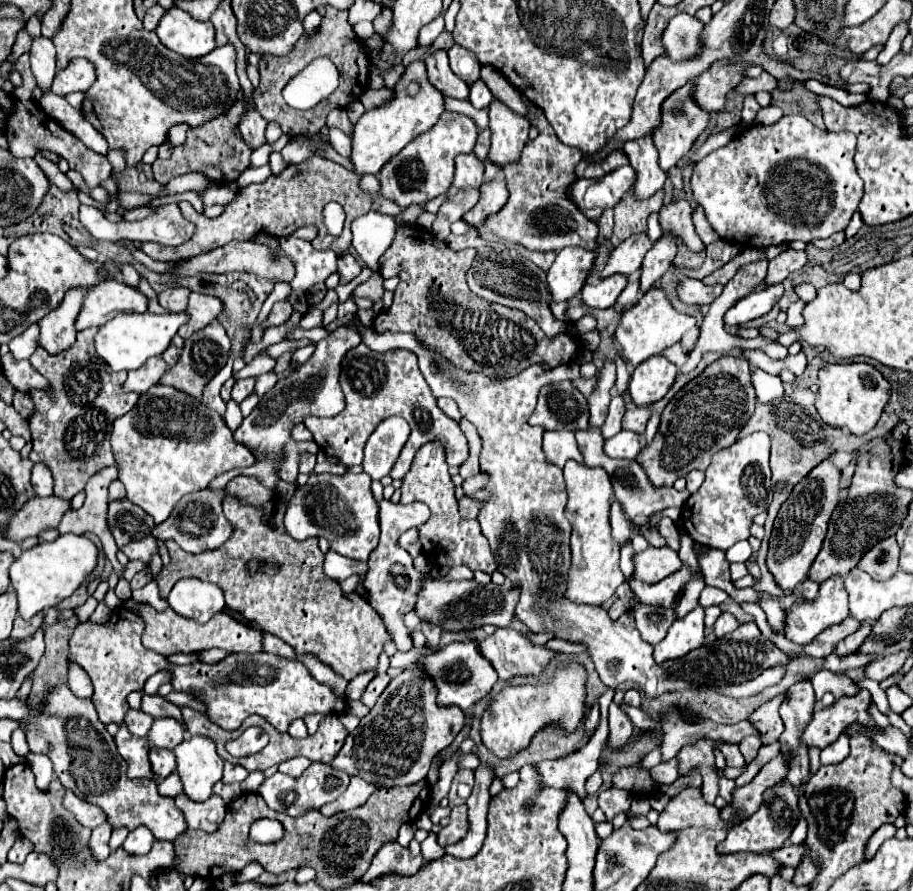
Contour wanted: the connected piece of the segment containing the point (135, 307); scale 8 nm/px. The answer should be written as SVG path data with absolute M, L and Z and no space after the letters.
M105 281L95 285L81 305L81 311L75 321L75 329L83 331L89 327L103 325L103 321L113 319L117 313L145 313L147 297L121 281Z

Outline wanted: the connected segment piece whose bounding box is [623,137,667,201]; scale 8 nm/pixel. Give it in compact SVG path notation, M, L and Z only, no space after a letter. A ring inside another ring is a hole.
M645 137L645 141L629 141L623 153L637 173L633 183L633 197L641 201L655 195L663 187L667 175L657 165L657 149L653 145L653 139Z

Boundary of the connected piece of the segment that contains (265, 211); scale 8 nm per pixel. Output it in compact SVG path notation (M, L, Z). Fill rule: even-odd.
M311 157L309 161L305 161L301 165L289 165L277 177L269 177L263 183L253 183L253 185L239 189L237 199L231 205L227 205L225 213L217 219L207 219L205 215L197 215L197 211L191 207L191 203L181 201L179 209L181 209L183 217L195 225L193 237L179 247L165 247L159 243L141 243L139 249L145 255L149 255L151 259L157 259L155 255L165 255L157 261L178 261L207 253L207 251L217 249L217 247L223 247L229 241L247 241L255 233L265 233L269 229L269 225L271 225L273 237L291 235L293 231L297 231L299 227L305 227L305 225L317 225L319 235L313 239L313 247L319 251L331 249L337 255L343 255L351 245L349 225L351 225L353 217L357 217L361 213L369 213L371 203L373 203L373 199L361 191L357 175L349 173L345 167L341 167L333 161L327 161L321 157ZM331 201L339 203L345 211L345 217L347 217L343 233L339 237L333 237L323 223L323 207Z

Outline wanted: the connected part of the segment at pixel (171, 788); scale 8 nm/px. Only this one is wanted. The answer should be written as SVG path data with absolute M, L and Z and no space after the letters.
M173 771L165 781L159 781L157 789L159 789L159 793L163 797L177 797L177 795L181 795L183 789L181 789L181 779L179 779L177 771Z

